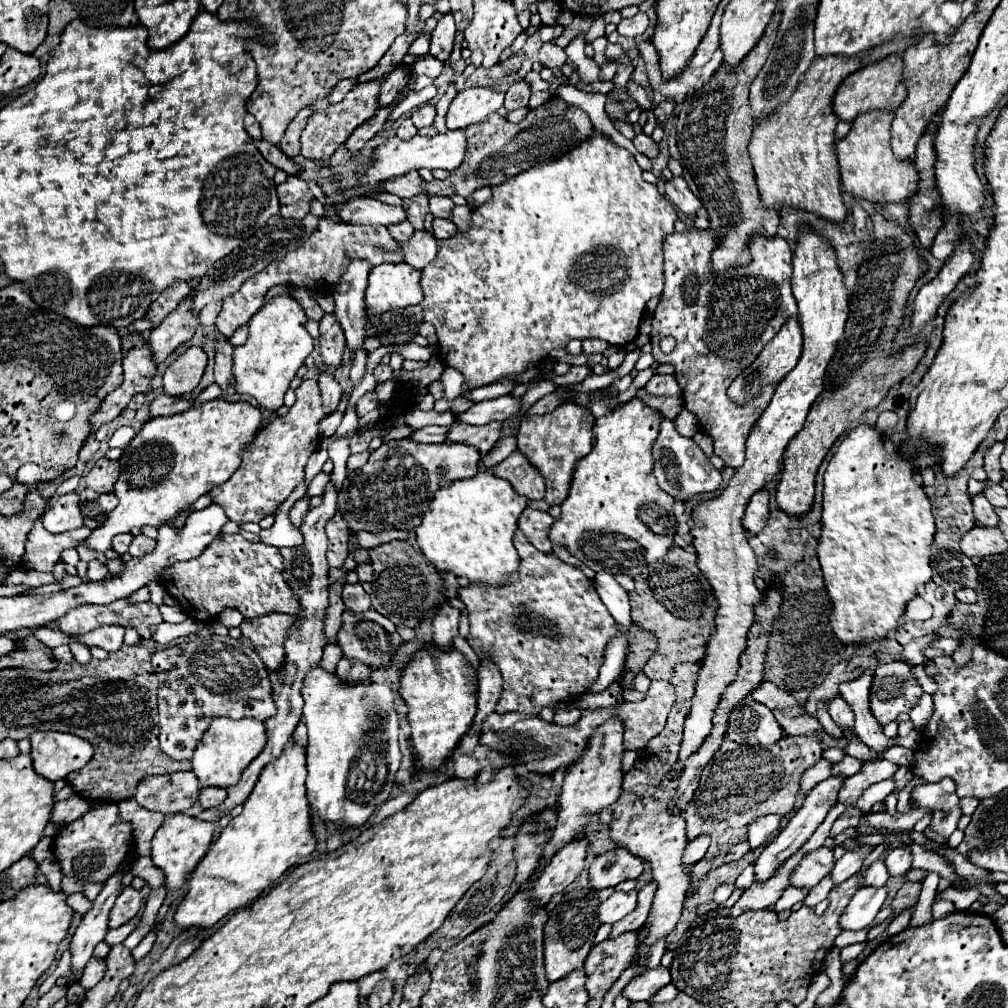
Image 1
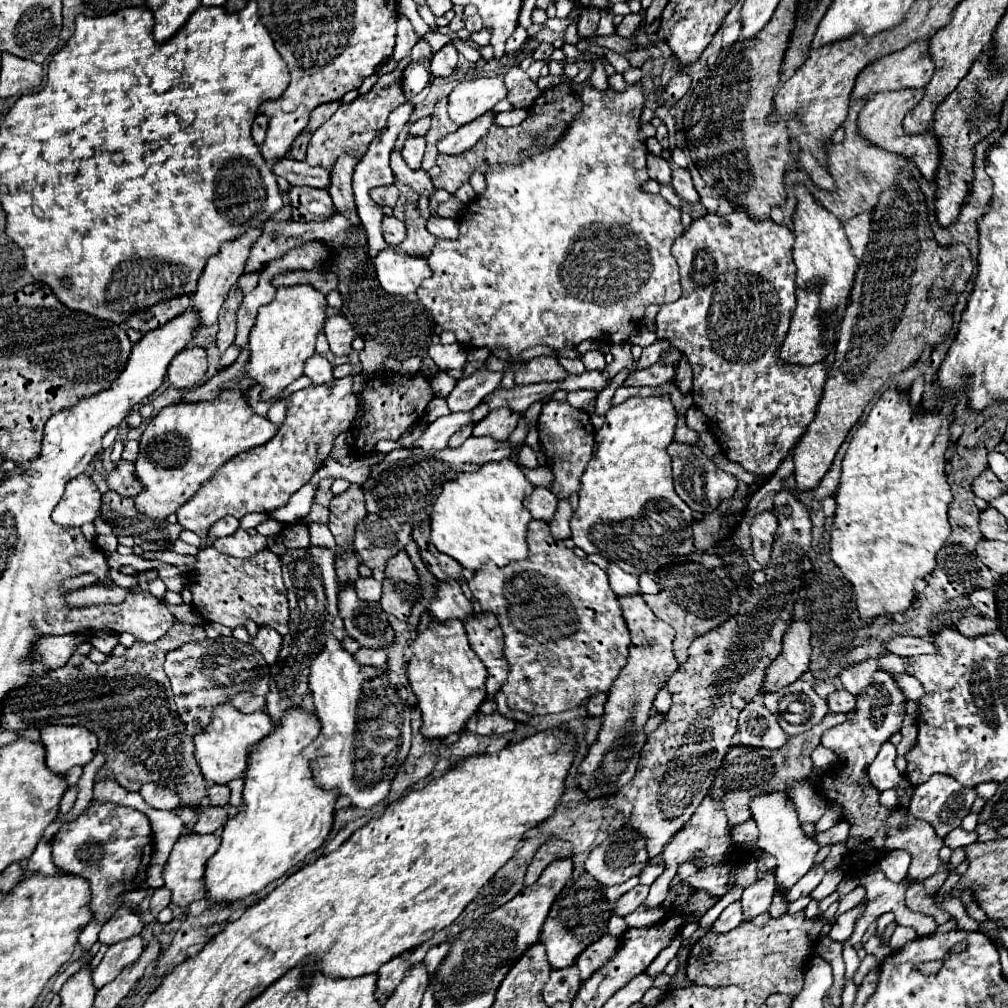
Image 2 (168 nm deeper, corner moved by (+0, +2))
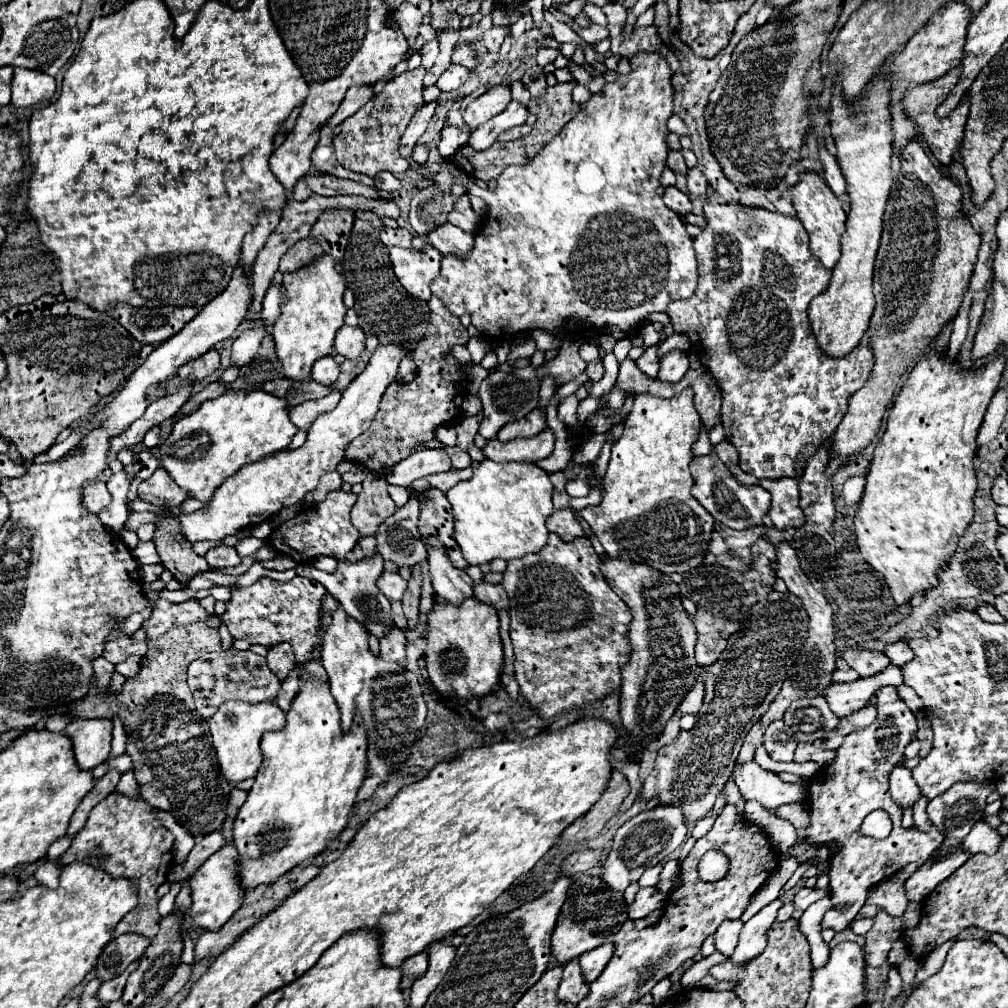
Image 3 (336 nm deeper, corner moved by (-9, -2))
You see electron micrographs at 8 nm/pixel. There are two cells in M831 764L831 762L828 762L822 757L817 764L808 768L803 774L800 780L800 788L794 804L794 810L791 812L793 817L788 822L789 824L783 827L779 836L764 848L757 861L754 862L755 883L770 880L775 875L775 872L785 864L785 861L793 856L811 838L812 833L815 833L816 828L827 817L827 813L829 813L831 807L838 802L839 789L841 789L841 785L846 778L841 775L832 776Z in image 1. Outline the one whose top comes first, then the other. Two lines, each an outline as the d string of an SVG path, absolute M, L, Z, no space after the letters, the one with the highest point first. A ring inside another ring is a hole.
M822 757L817 764L814 764L805 771L800 780L800 788L794 804L794 810L791 812L793 816L803 807L803 803L805 803L805 798L807 798L809 792L811 792L817 784L820 784L823 780L827 780L827 778L831 776L831 764L831 762L828 762Z
M831 775L827 780L823 780L823 782L817 784L817 786L809 792L807 798L805 798L803 807L794 814L790 822L788 822L789 824L783 827L779 836L764 848L759 858L757 858L757 861L754 862L755 883L770 880L770 878L775 875L775 872L785 864L785 861L793 856L793 854L811 838L812 833L815 833L816 828L819 827L819 824L822 824L823 820L827 817L827 813L829 813L831 807L838 802L839 789L841 789L841 785L845 780L846 778L841 775Z

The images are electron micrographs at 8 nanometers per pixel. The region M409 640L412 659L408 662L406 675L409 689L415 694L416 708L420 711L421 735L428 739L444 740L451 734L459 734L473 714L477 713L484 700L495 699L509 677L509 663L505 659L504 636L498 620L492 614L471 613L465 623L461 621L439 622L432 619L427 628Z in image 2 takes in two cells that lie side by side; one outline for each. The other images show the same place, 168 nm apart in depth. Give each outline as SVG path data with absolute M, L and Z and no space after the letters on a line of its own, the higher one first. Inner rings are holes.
M472 612L464 627L471 649L487 670L486 682L484 682L486 699L493 700L509 677L509 663L503 653L503 632L497 618L486 613L476 615Z
M433 618L431 622L427 624L427 628L420 632L419 635L415 634L414 637L417 638L417 640L413 640L413 638L409 640L413 656L407 664L406 675L408 676L406 680L409 682L409 689L413 692L413 694L415 694L417 699L416 708L418 708L420 711L420 718L422 721L420 727L421 735L428 739L444 740L447 738L447 736L451 736L451 734L459 734L462 732L462 730L465 730L465 726L467 726L471 716L477 713L484 700L486 700L486 689L484 689L484 682L486 682L487 670L483 665L483 662L478 658L478 656L476 656L476 654L473 652L473 649L471 649L464 623L461 621L439 622L437 619Z

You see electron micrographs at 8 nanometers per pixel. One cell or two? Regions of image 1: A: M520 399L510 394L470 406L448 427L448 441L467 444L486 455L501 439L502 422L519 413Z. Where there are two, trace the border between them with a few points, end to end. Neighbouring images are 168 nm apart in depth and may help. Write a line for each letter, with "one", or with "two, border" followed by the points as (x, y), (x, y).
A: two, border (455, 421), (472, 425), (483, 425), (494, 420), (500, 423)

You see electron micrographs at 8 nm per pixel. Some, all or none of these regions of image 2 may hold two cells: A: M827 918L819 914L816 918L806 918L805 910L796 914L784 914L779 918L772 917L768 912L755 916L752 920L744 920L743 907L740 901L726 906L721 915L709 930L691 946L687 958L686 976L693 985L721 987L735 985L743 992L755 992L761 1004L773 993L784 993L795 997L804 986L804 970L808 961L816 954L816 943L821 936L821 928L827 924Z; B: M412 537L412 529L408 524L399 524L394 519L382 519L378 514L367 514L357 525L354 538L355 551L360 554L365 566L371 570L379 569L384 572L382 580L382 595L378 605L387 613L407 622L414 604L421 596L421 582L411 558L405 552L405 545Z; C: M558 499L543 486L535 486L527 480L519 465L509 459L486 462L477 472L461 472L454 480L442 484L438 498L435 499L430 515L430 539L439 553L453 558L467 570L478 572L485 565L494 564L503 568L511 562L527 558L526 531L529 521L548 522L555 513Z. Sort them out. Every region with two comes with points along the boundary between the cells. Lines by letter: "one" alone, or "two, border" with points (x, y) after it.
A: two, border (744, 920), (727, 931), (721, 932), (711, 929)
B: two, border (403, 549), (399, 549), (392, 555), (384, 563), (384, 568), (381, 570)
C: two, border (534, 487), (522, 501), (524, 508), (532, 518)

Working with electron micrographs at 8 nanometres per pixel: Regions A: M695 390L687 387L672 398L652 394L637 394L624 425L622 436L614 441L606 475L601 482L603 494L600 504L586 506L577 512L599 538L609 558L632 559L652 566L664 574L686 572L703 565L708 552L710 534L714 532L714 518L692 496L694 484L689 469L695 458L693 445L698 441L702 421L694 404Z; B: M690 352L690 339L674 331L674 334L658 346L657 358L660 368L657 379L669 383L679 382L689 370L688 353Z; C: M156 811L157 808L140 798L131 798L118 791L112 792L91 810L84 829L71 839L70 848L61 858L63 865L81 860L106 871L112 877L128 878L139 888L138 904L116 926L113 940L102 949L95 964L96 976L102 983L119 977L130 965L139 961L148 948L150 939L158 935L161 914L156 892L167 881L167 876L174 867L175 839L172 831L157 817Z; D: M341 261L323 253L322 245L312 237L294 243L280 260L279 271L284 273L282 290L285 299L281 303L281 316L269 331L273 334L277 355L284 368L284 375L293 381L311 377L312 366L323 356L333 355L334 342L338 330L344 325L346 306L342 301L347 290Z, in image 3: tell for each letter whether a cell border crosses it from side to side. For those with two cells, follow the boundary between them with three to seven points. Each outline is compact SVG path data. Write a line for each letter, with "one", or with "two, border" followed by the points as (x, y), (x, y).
A: one
B: two, border (687, 354), (682, 349), (675, 348), (670, 349), (659, 359)
C: two, border (113, 937), (130, 932), (149, 939)
D: two, border (322, 254), (315, 255), (307, 263), (284, 273)

